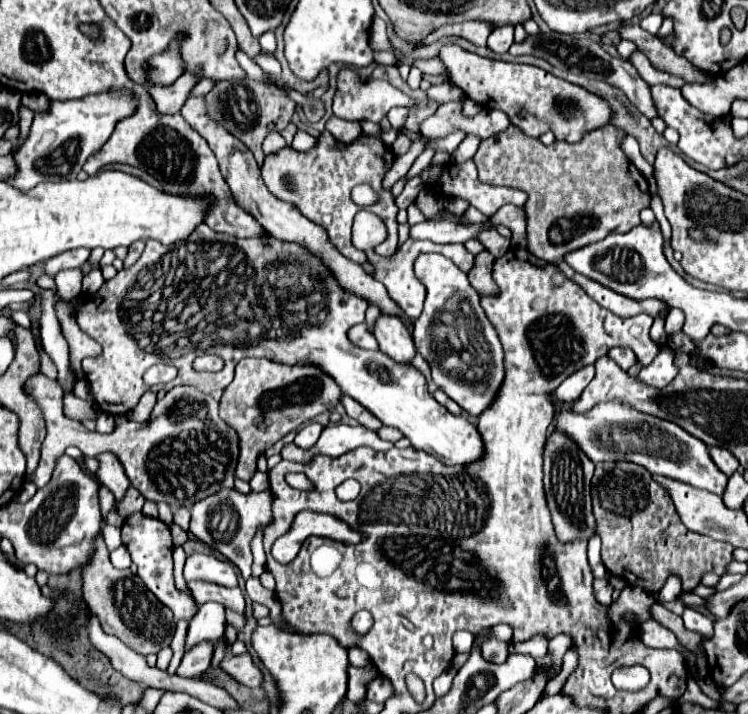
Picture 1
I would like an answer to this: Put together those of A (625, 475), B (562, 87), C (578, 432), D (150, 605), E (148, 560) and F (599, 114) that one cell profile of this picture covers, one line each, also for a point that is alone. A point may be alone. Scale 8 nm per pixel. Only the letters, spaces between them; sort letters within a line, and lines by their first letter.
A
B F
C
D
E

